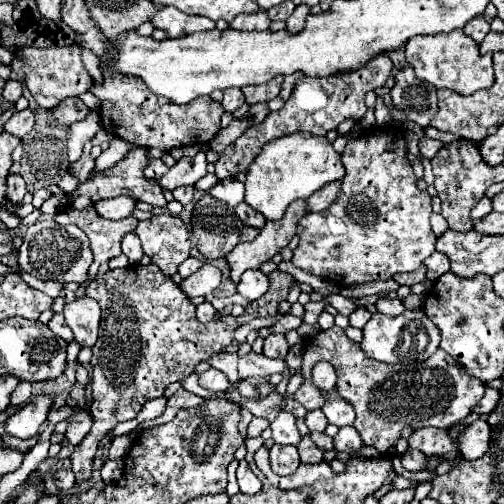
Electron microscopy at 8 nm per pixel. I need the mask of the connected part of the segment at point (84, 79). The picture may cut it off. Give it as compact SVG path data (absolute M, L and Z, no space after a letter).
M27 46L13 54L11 68L17 74L17 78L21 78L27 84L31 96L43 108L55 108L61 100L65 100L69 96L81 96L83 92L87 92L93 86L93 78L85 70L83 60L81 60L81 50L77 46L63 46L63 48Z

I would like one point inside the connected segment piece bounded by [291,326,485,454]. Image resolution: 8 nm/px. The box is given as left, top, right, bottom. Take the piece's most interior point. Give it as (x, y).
(438, 392)

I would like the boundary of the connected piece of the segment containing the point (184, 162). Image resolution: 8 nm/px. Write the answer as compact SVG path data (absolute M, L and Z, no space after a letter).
M197 152L193 158L181 158L169 172L161 178L161 188L175 190L183 184L195 184L199 178L207 174L205 152Z

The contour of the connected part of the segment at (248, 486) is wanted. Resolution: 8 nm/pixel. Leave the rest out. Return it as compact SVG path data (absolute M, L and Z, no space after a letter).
M247 460L239 462L237 482L239 482L239 488L243 494L257 494L261 490L261 480L251 472L251 468L247 466Z

